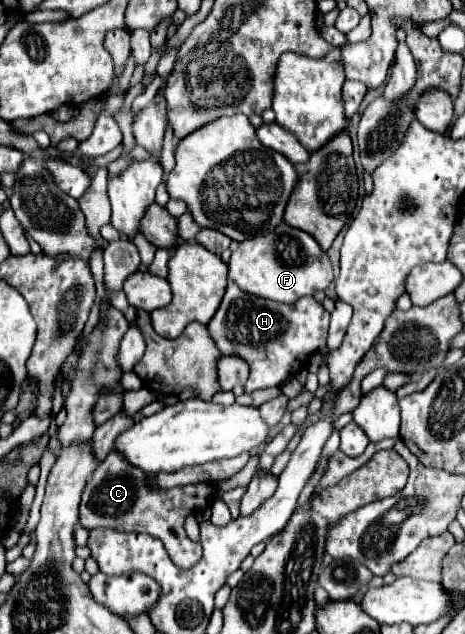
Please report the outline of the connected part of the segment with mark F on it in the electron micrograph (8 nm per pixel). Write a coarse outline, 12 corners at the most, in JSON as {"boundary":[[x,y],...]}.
{"boundary":[[280,223],[238,245],[228,279],[280,303],[334,279],[314,237]]}

